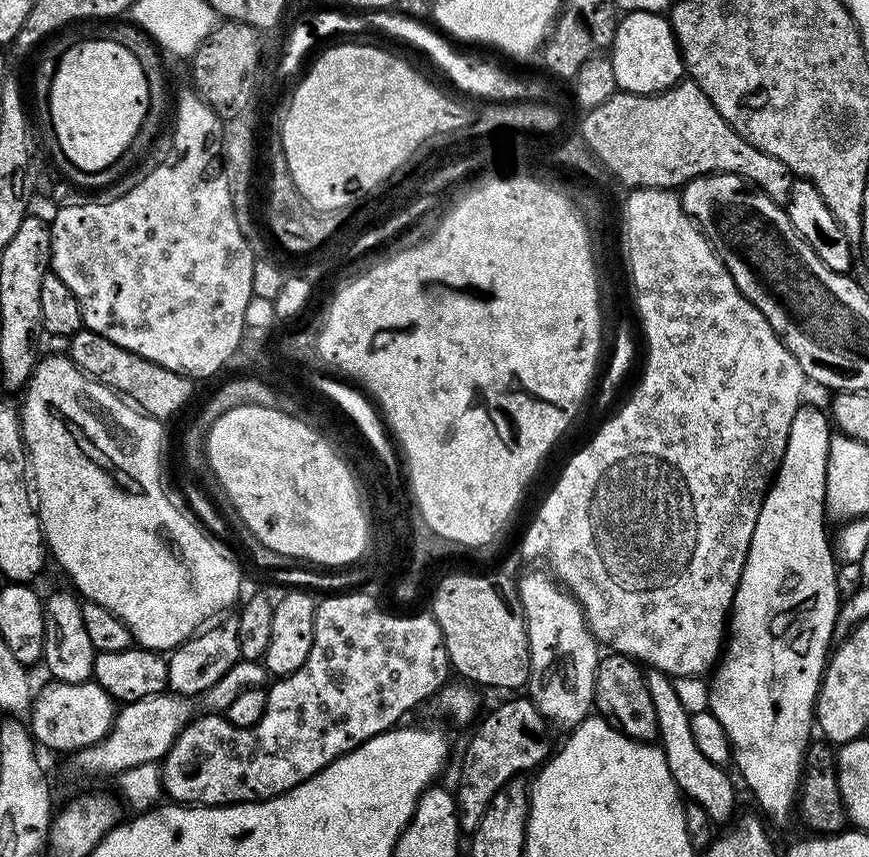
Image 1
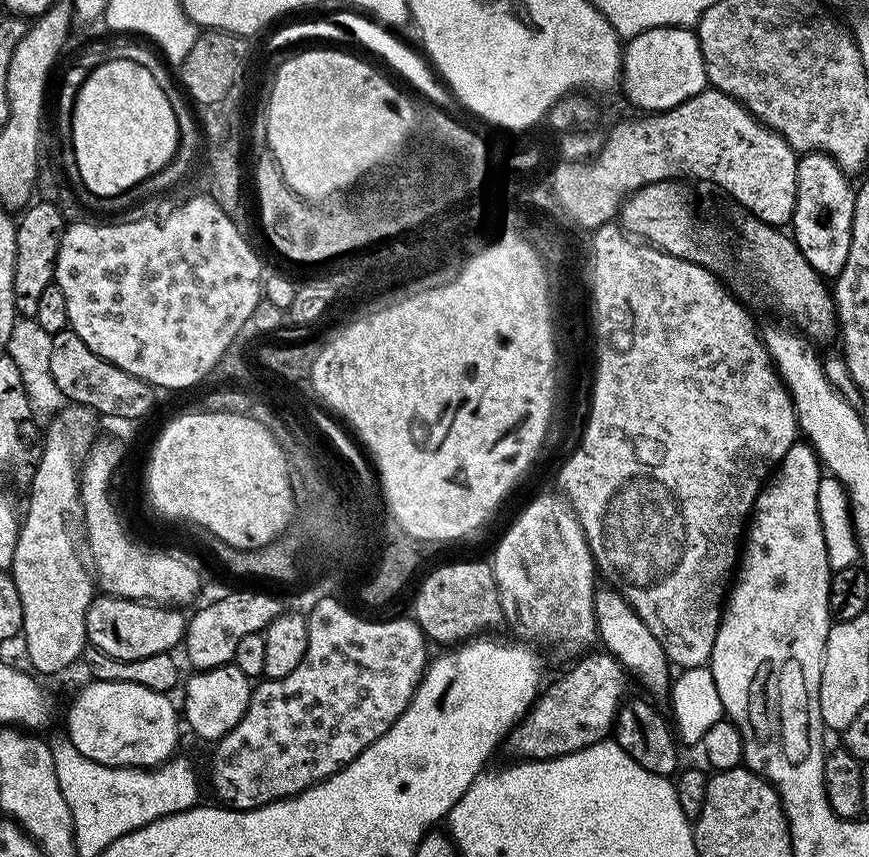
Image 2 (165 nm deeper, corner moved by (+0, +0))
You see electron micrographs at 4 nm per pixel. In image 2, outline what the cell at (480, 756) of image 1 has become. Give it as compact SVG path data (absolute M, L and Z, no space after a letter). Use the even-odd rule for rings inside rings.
M592 650L565 676L545 687L524 719L506 737L506 748L520 760L553 760L609 739L618 710L626 702L630 673L603 650Z

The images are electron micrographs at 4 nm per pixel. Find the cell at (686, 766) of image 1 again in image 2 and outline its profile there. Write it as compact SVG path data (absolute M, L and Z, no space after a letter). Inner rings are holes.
M611 586L597 587L596 597L592 601L596 611L598 640L603 651L612 655L635 679L637 676L641 686L649 692L647 693L649 697L667 697L674 679L673 673L668 673L668 668L670 669L668 655L666 650L662 650L662 642L654 638L646 623L632 609L632 603Z

